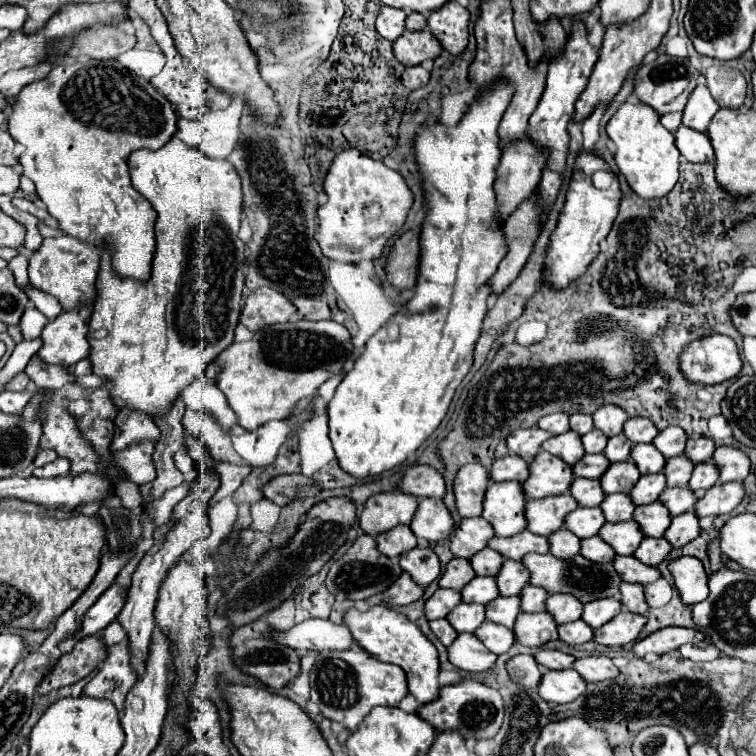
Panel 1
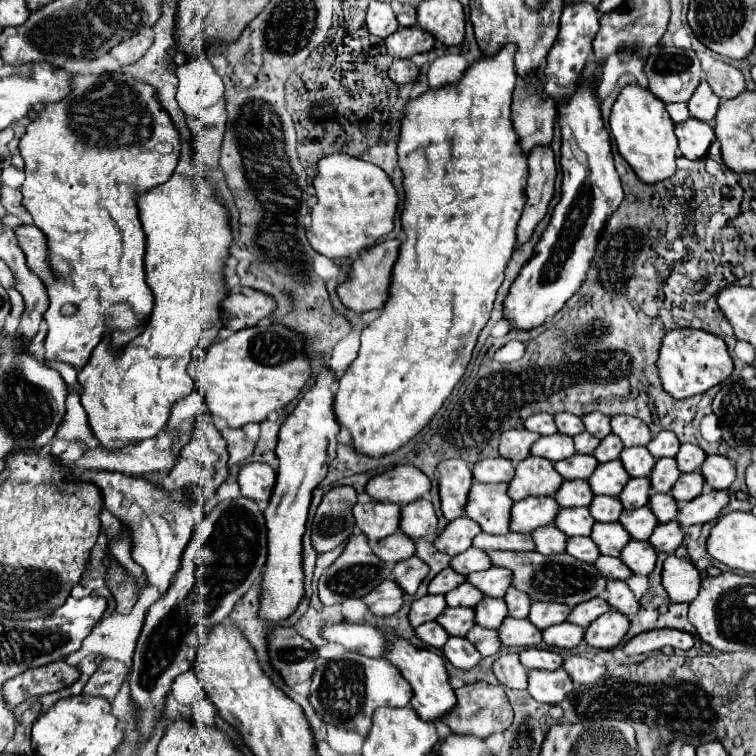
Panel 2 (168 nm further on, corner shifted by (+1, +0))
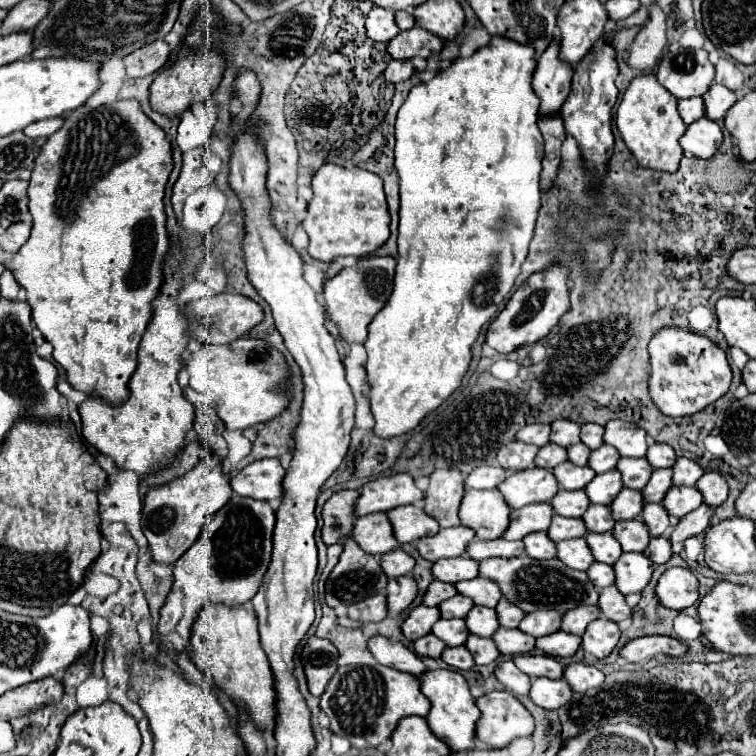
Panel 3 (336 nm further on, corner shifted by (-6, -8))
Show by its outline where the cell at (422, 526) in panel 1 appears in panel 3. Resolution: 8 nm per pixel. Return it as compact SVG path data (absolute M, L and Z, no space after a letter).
M398 506L388 512L388 518L394 528L394 536L400 544L418 542L420 538L434 536L440 530L440 524L428 516L420 506Z

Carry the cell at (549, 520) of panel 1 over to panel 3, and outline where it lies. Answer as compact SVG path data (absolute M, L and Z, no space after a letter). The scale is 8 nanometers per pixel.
M528 504L526 508L512 510L510 526L504 532L506 540L524 540L530 532L546 532L552 522L554 510L550 504Z

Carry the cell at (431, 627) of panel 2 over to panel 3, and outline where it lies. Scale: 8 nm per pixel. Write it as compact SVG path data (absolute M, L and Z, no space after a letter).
M426 634L426 636L422 636L422 638L418 638L418 640L414 642L414 648L416 648L416 654L418 654L418 656L440 658L446 646L444 646L442 640L438 640L434 634Z

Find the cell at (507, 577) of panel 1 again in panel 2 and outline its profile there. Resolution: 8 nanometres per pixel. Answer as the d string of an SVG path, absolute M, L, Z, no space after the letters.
M491 566L489 570L471 572L467 576L467 582L481 590L485 596L503 598L503 592L507 592L507 588L511 586L511 572L507 572L505 568Z

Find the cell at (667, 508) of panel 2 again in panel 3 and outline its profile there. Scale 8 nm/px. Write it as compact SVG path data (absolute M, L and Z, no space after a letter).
M646 502L644 510L642 510L642 520L648 524L650 528L650 536L662 536L670 522L668 522L668 512L662 504L654 504L654 502Z

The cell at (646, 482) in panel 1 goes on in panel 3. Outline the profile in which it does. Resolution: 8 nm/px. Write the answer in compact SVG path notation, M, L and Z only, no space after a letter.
M624 488L616 496L616 500L610 504L610 508L612 508L614 520L634 520L634 518L638 518L642 514L642 508L644 508L642 492Z

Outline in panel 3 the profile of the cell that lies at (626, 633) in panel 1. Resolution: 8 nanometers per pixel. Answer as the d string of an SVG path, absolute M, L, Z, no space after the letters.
M604 616L590 622L584 636L582 636L582 648L584 652L596 656L596 658L606 658L618 644L620 640L620 628L612 620L606 620Z

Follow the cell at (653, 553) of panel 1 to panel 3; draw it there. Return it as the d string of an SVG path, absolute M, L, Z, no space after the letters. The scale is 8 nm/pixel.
M624 552L614 564L616 586L622 594L642 592L650 582L652 572L654 564L650 564L650 560L646 560L646 556L640 552Z

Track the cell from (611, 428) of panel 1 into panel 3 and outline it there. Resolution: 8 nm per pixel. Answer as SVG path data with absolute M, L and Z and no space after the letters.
M582 424L580 438L588 448L596 450L596 448L600 448L604 444L602 432L604 432L604 426L600 426L600 424Z

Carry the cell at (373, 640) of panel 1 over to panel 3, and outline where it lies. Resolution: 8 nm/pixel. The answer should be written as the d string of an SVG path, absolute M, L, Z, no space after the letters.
M438 668L438 670L424 672L422 676L418 676L418 680L420 680L422 694L432 704L430 712L426 716L426 722L430 724L430 730L434 732L434 736L438 736L442 742L446 742L452 752L472 750L476 744L474 728L476 728L476 720L480 718L480 710L476 708L474 698L470 696L470 690L468 690L464 676L458 670Z

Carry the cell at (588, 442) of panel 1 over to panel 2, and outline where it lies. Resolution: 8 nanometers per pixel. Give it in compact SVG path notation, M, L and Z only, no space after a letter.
M587 432L577 434L573 440L575 440L575 452L577 454L591 454L593 448L597 448L597 444L599 444L599 440Z

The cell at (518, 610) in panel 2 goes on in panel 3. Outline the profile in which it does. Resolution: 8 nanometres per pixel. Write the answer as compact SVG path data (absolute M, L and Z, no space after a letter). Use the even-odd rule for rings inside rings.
M504 598L498 602L496 612L498 612L498 618L500 618L500 626L506 626L506 628L518 628L518 624L522 622L522 618L526 616L522 612L522 608L518 608L516 604L510 604ZM502 622L506 622L506 624L502 624Z

